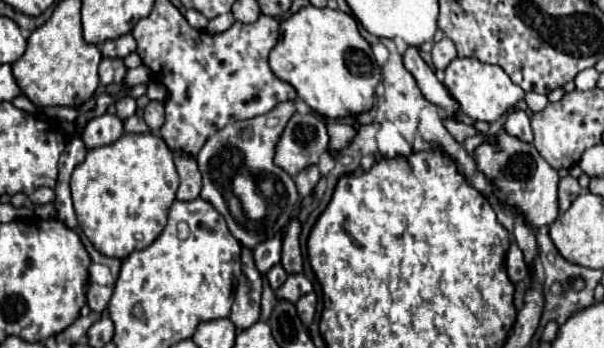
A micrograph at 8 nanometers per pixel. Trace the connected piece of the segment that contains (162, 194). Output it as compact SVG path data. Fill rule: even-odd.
M123 134L109 146L99 146L87 152L87 158L73 170L71 194L79 226L91 244L105 256L127 258L135 250L147 248L165 228L169 206L179 188L179 174L175 170L173 152L165 146L163 138L153 134Z

